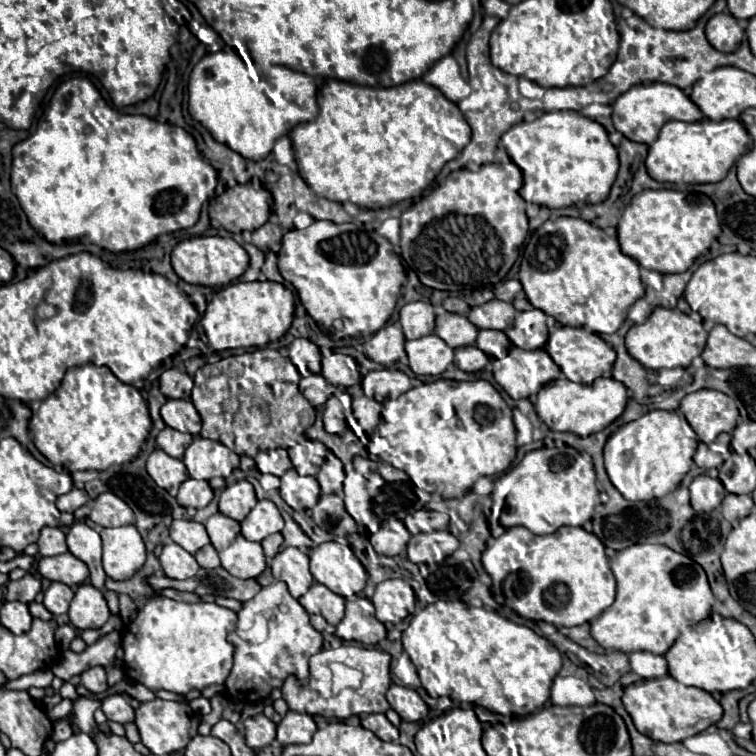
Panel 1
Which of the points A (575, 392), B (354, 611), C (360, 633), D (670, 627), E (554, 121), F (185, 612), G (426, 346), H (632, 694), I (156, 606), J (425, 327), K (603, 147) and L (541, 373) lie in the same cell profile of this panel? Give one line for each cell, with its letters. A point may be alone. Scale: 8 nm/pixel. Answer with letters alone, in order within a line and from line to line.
A
B C
D
E K
F I
G
H
J
L

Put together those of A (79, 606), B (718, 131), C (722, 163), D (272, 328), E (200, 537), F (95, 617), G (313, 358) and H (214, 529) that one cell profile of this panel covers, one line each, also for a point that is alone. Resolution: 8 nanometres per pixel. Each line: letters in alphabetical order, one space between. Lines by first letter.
A F
B C
D
E
G
H

